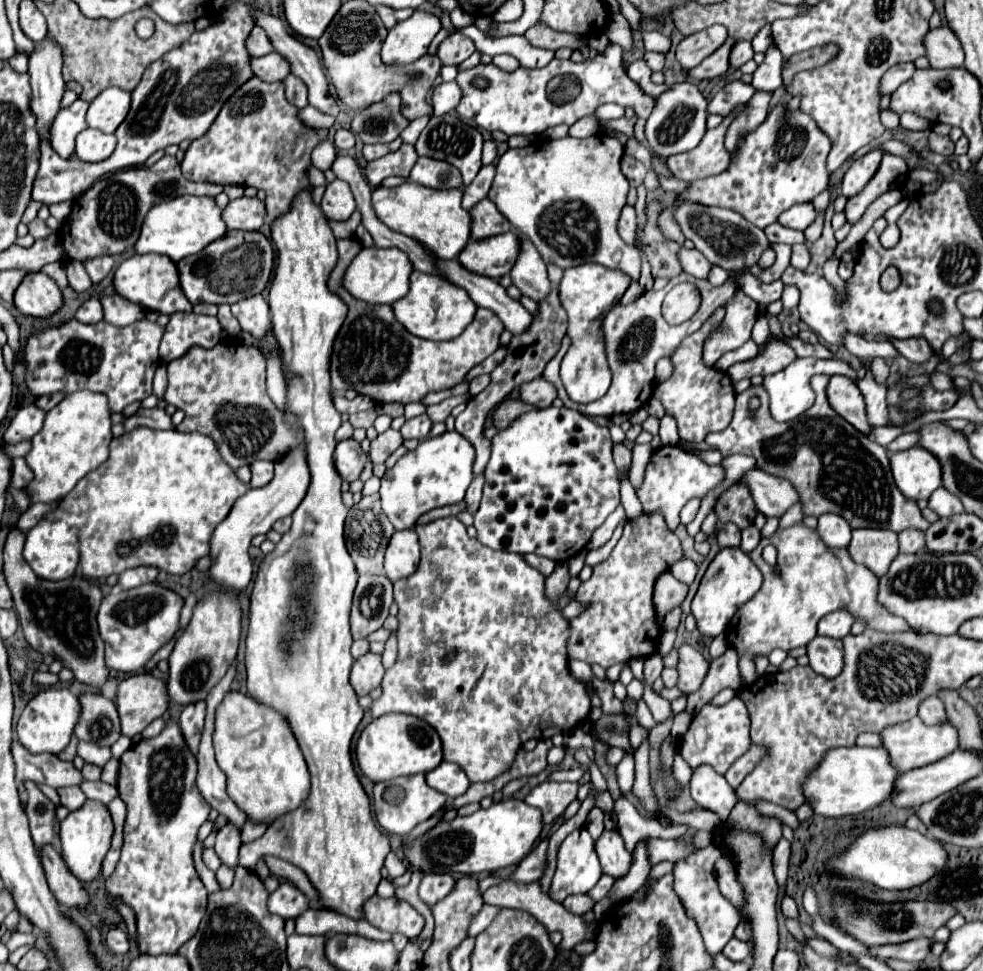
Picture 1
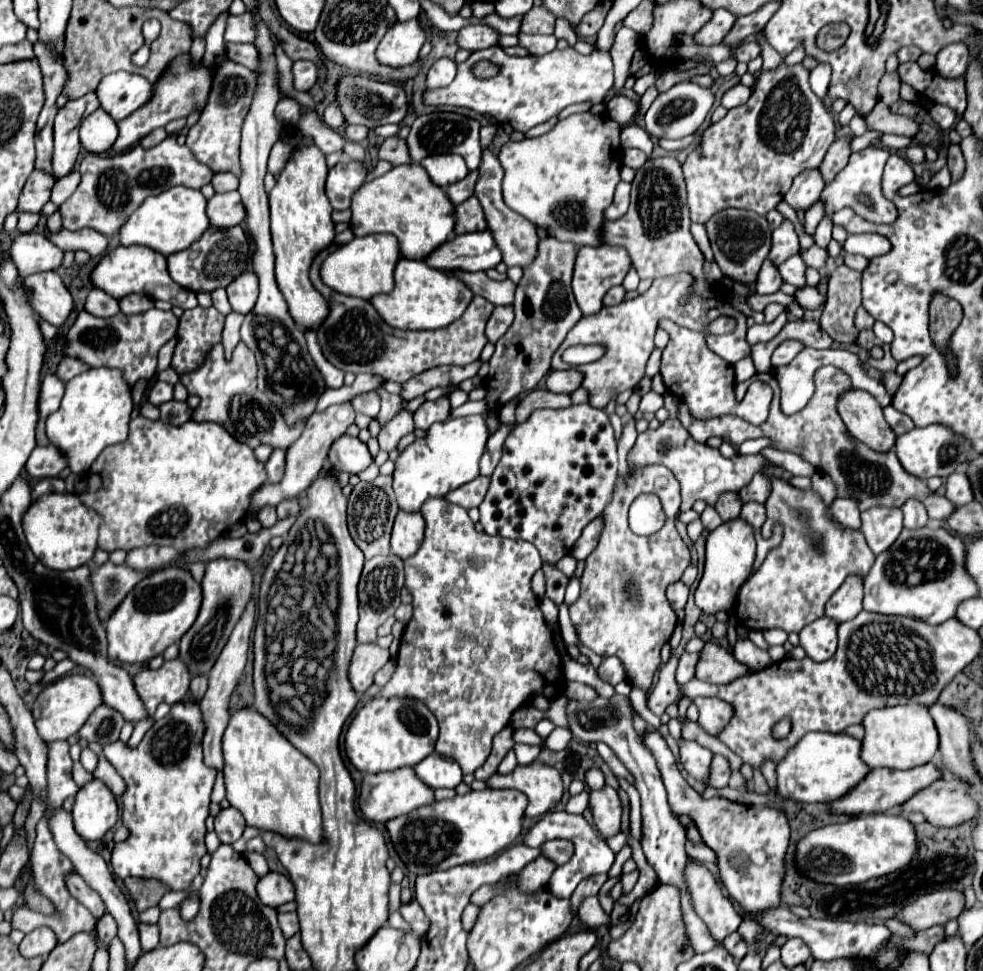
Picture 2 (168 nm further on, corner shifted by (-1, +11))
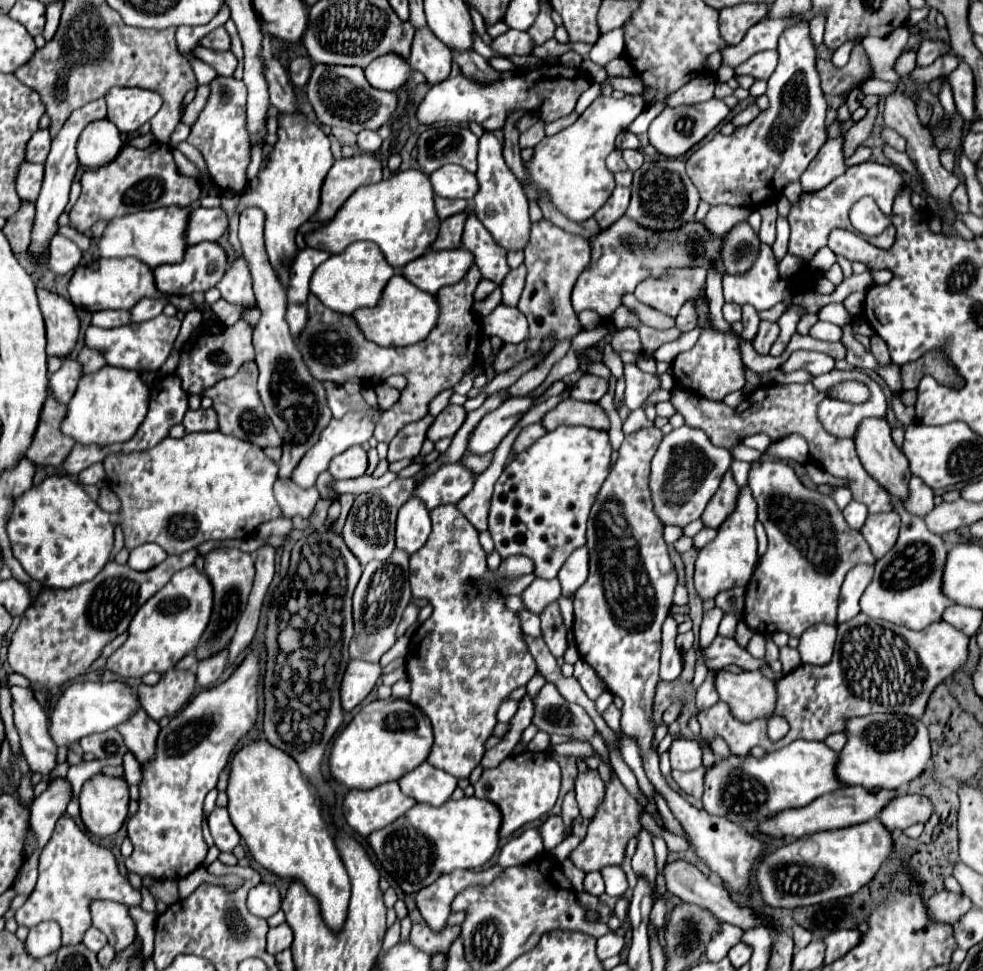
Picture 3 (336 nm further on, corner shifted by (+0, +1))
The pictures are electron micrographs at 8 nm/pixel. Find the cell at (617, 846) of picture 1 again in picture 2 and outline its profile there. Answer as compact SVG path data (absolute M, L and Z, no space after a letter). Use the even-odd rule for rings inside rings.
M612 787L590 791L588 801L594 817L594 825L604 839L610 839L622 831L622 803Z

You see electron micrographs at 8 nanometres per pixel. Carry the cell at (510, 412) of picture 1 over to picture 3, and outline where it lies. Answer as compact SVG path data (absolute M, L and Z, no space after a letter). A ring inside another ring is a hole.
M573 399L559 403L541 421L549 431L561 425L585 425L585 427L593 427L601 431L609 431L611 427L609 415L599 403L591 403L591 401L585 403L585 401L573 401Z

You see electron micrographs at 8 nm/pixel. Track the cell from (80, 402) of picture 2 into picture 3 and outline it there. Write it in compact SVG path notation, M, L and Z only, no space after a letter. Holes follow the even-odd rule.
M105 365L97 373L87 373L81 377L73 399L69 401L67 417L61 425L61 431L83 445L123 443L135 435L147 411L149 411L149 387L143 383L141 375L127 369Z

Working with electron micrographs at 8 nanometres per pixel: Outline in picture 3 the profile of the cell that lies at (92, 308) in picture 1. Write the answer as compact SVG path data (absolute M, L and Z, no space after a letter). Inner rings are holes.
M97 311L91 323L101 329L115 329L129 323L129 311Z

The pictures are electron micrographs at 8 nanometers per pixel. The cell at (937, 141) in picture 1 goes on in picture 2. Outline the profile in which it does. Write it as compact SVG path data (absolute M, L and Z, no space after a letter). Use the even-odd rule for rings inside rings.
M950 143L950 147L948 147L948 167L952 173L952 181L956 181L964 171L964 157L962 157L958 143Z

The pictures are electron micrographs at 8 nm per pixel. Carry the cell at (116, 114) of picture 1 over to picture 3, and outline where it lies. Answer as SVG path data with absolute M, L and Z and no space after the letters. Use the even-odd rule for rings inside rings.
M113 87L105 99L109 109L107 119L115 123L121 133L135 133L163 105L157 91L141 87Z

